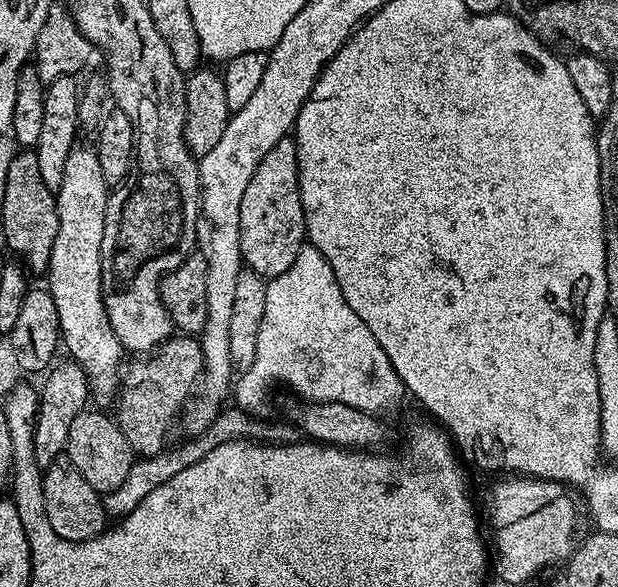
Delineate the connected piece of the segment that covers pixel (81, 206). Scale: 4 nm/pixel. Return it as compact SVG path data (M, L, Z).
M77 146L70 150L70 158L66 158L66 175L62 178L62 186L55 192L56 194L56 209L58 210L58 238L54 238L54 250L50 254L50 262L48 263L48 270L46 273L46 287L48 293L54 298L54 306L58 306L58 322L60 323L60 335L62 337L63 347L68 347L68 352L73 361L79 364L83 372L88 375L88 390L93 401L96 400L97 405L108 406L104 404L113 403L114 389L118 384L118 373L120 368L120 355L122 355L122 349L120 346L120 340L114 334L114 330L110 326L110 318L106 314L106 306L104 305L104 295L102 294L102 230L106 226L106 206L108 205L108 197L110 195L110 185L106 182L106 178L102 178L102 166L98 166L98 154L95 147Z

